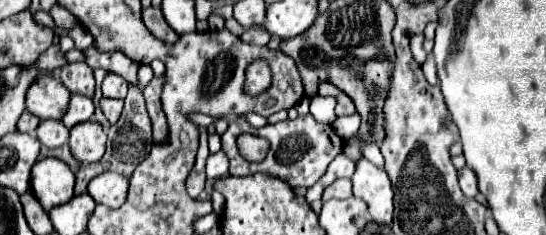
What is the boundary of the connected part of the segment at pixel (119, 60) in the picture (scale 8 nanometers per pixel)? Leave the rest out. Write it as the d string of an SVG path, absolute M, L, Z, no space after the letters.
M86 49L86 63L92 65L92 69L106 69L106 71L112 71L112 73L118 73L122 75L126 81L130 83L138 83L136 81L136 71L138 71L138 65L136 61L128 59L124 53L120 51L112 51L112 53L100 53L96 49Z

